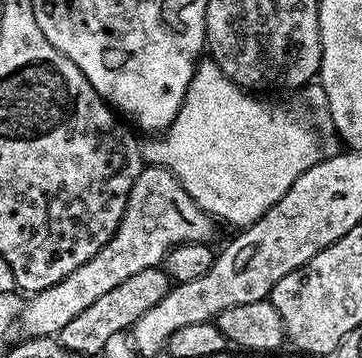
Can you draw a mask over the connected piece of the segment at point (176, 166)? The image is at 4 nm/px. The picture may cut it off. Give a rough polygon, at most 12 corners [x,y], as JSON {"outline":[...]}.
{"outline":[[199,58],[142,143],[219,224],[250,227],[340,151],[321,82],[273,107]]}

